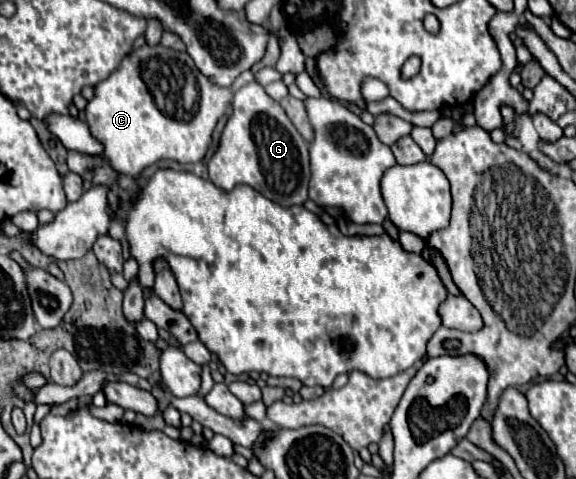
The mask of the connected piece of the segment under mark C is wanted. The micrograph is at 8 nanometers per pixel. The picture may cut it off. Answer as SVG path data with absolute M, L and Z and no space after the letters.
M144 43L138 49L128 51L114 73L94 85L94 97L86 105L86 123L96 139L106 147L106 159L122 175L140 177L140 171L148 165L154 165L162 159L172 159L178 163L198 163L208 151L210 135L216 127L216 121L224 115L226 107L232 101L232 89L218 89L210 77L206 77L184 51L174 51L164 45L150 47Z

